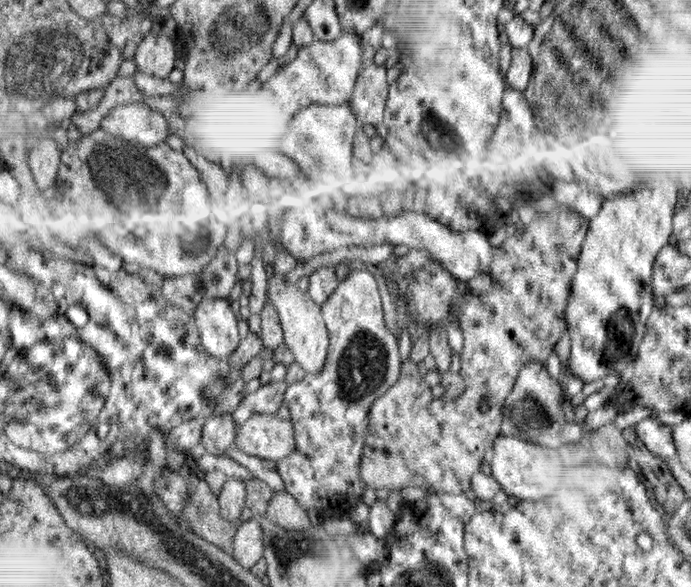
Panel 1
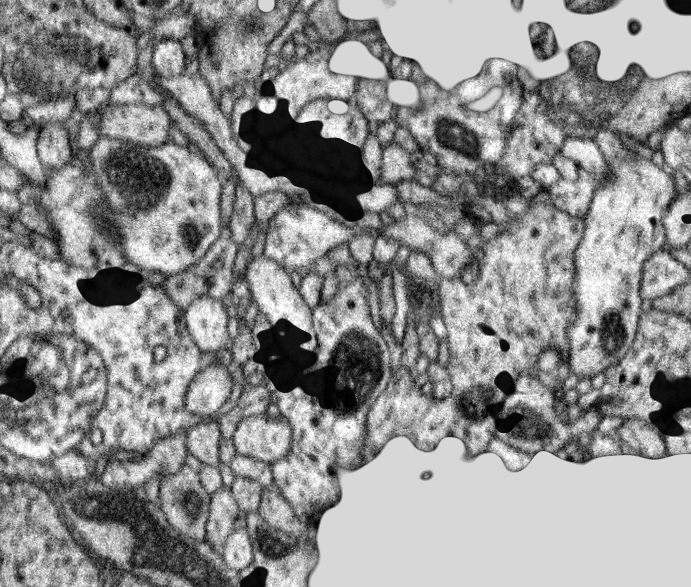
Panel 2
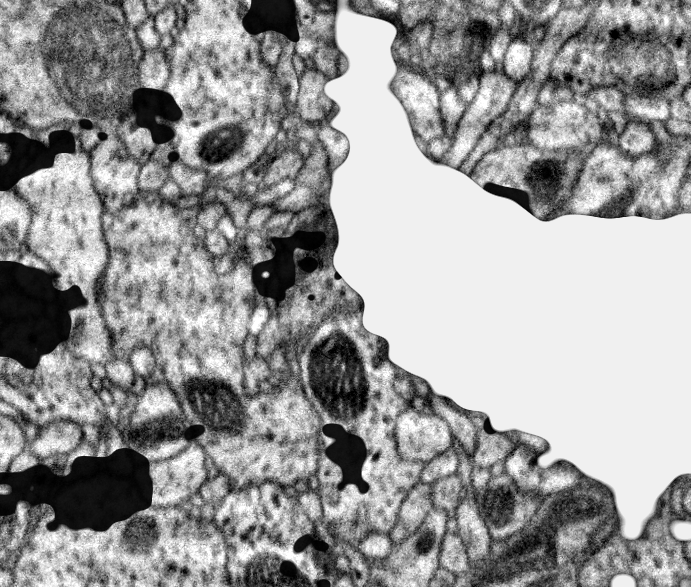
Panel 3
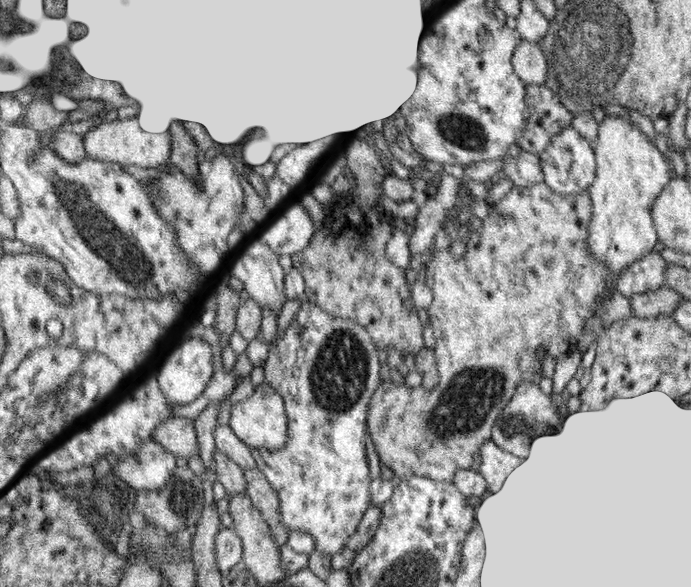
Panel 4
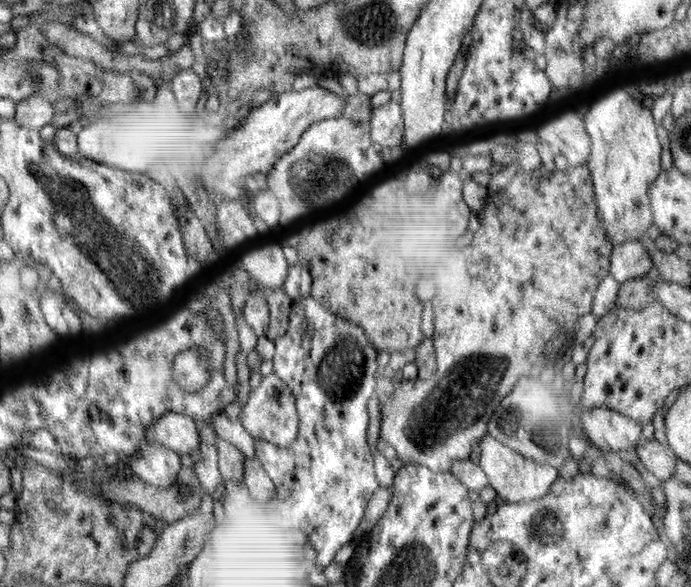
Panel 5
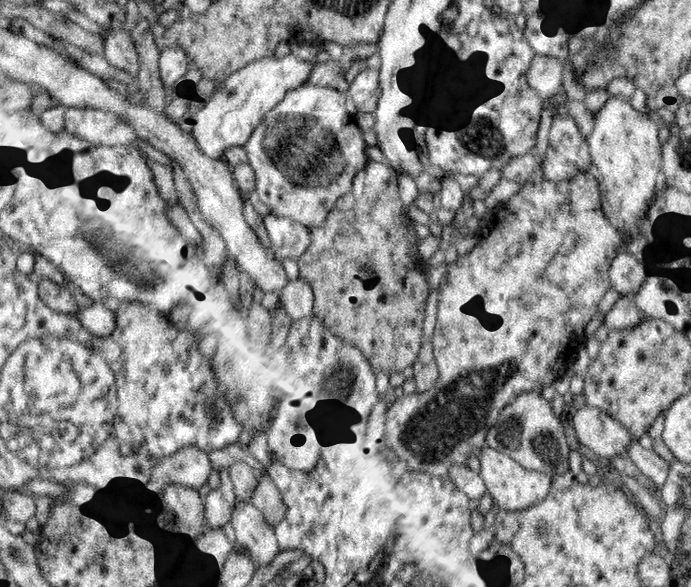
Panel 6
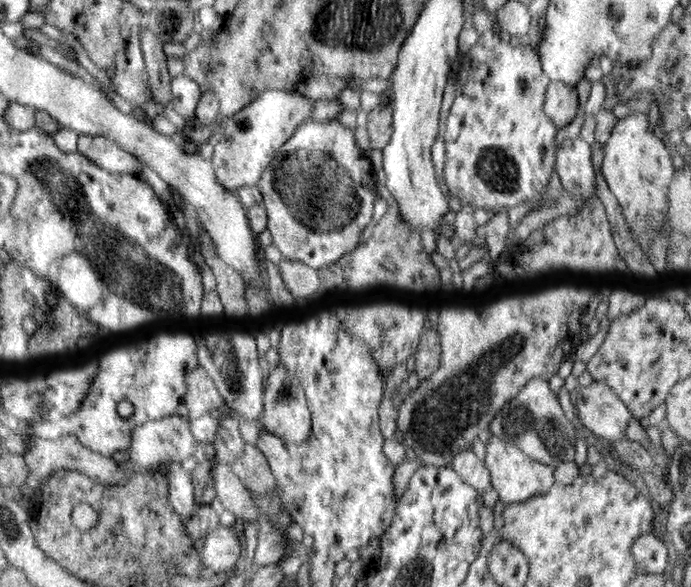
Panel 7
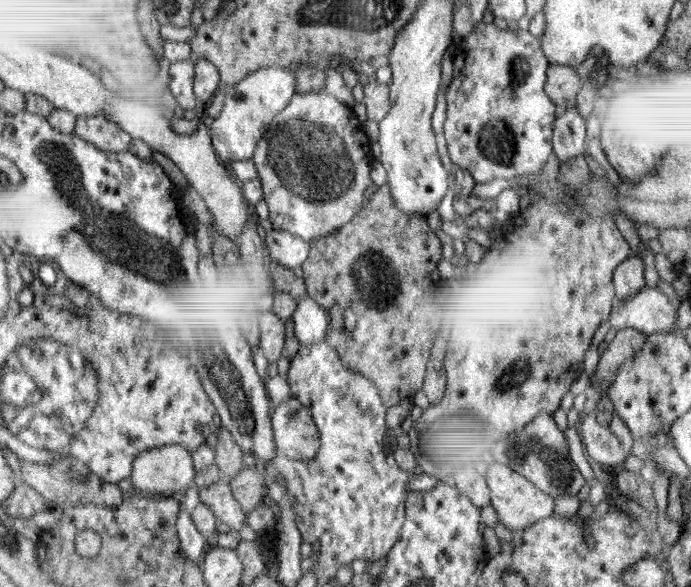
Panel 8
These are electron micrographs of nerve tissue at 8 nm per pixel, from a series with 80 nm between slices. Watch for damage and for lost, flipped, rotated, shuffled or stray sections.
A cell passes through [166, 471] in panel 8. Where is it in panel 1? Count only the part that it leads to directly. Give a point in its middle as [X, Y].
[218, 433]

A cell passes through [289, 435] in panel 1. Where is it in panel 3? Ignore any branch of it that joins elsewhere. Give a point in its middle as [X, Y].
[419, 438]

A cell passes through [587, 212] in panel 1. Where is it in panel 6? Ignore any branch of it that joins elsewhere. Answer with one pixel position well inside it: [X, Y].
[566, 153]

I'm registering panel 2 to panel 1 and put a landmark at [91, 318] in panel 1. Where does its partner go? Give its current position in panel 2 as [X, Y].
[83, 320]

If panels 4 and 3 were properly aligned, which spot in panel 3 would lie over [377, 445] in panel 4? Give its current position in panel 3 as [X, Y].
[306, 452]

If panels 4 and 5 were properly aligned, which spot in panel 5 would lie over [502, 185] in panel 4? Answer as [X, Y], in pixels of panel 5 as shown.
[503, 174]

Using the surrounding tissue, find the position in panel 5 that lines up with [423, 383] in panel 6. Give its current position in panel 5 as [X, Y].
[424, 372]

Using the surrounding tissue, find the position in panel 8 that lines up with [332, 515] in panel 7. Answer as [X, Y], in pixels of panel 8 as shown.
[334, 530]

